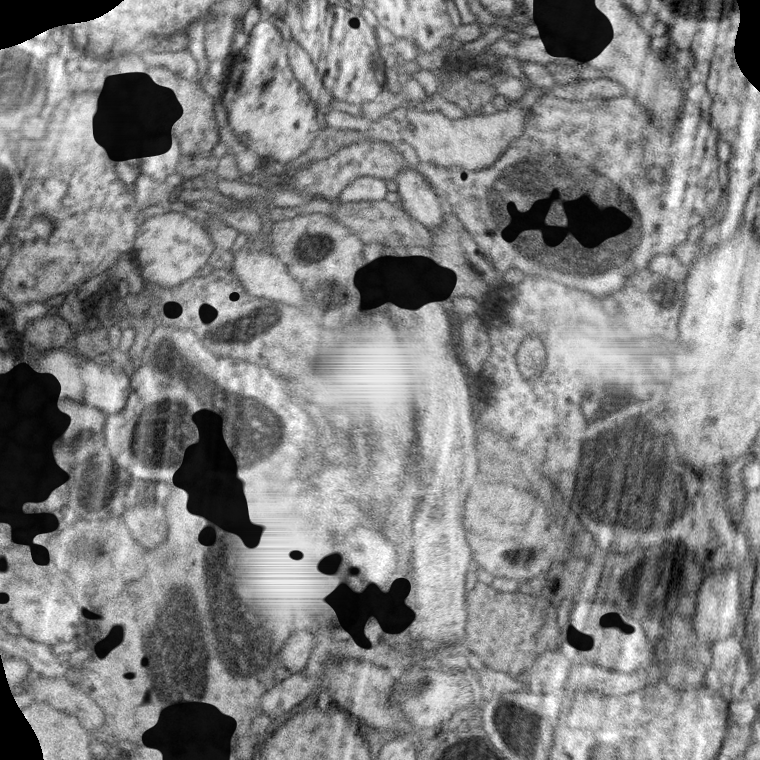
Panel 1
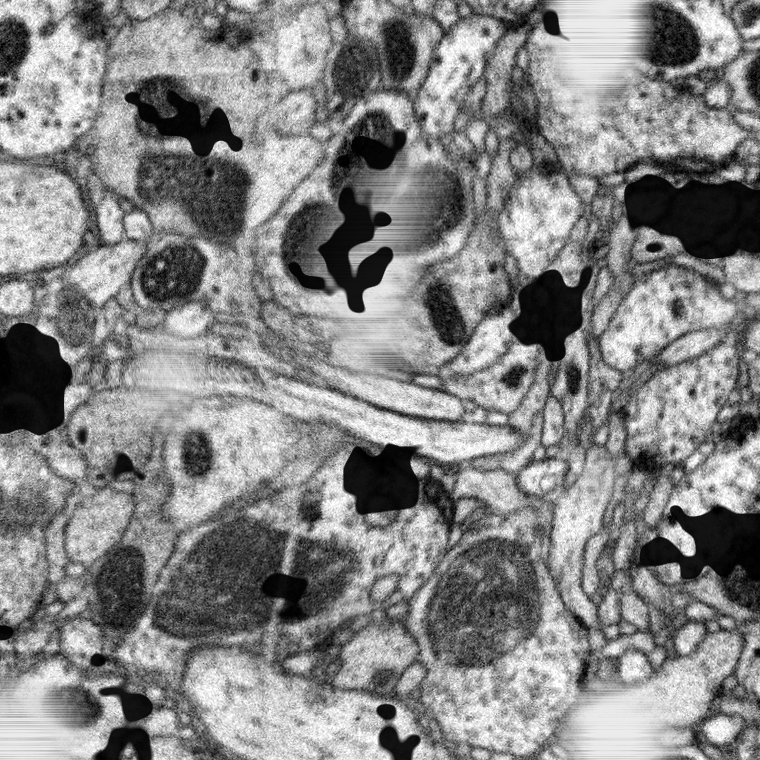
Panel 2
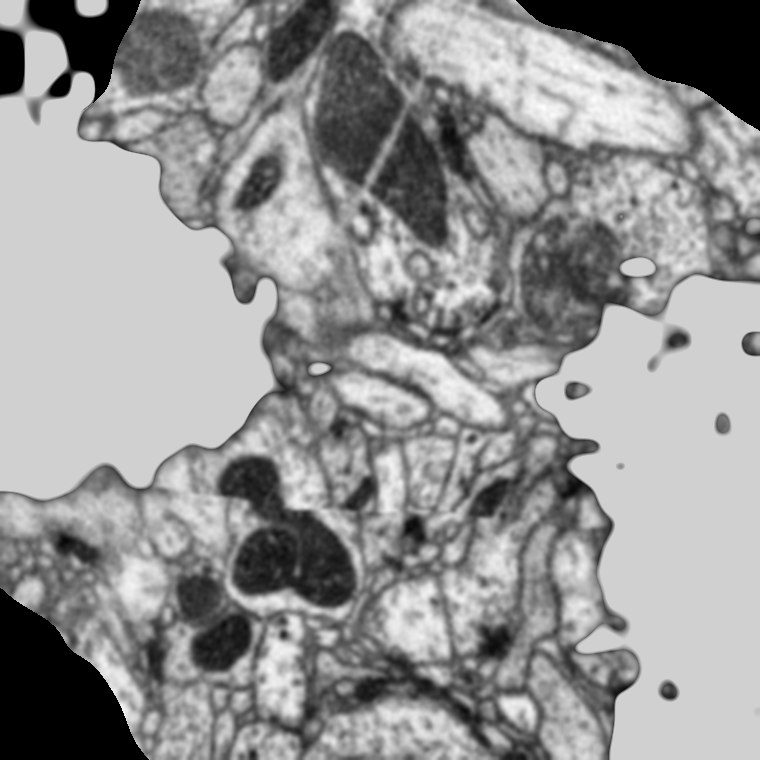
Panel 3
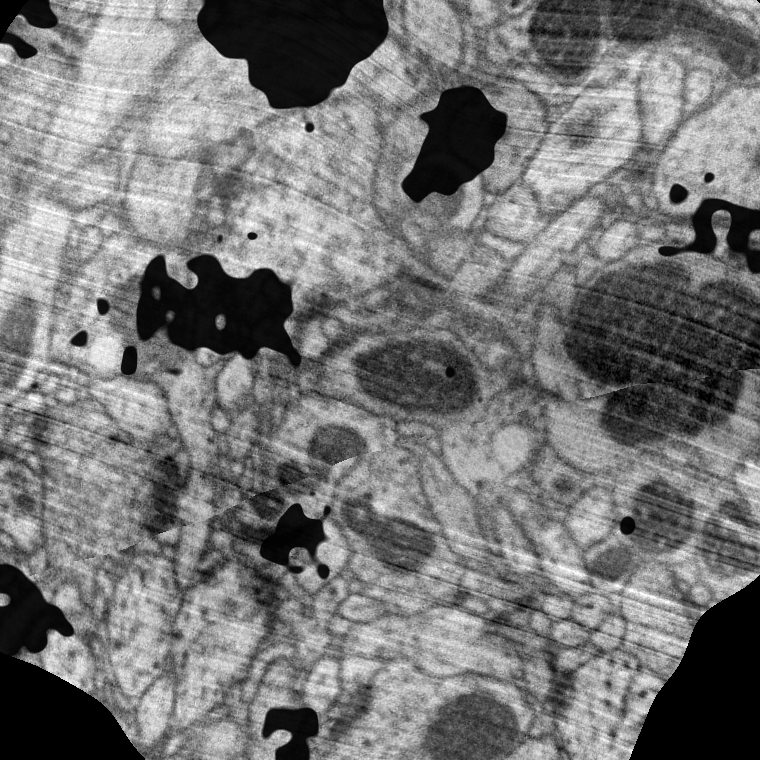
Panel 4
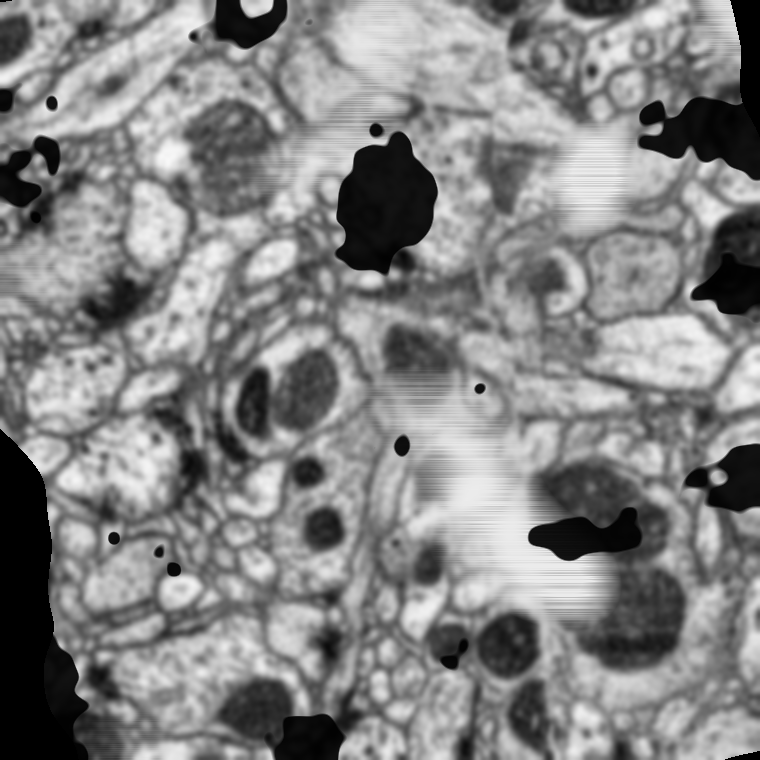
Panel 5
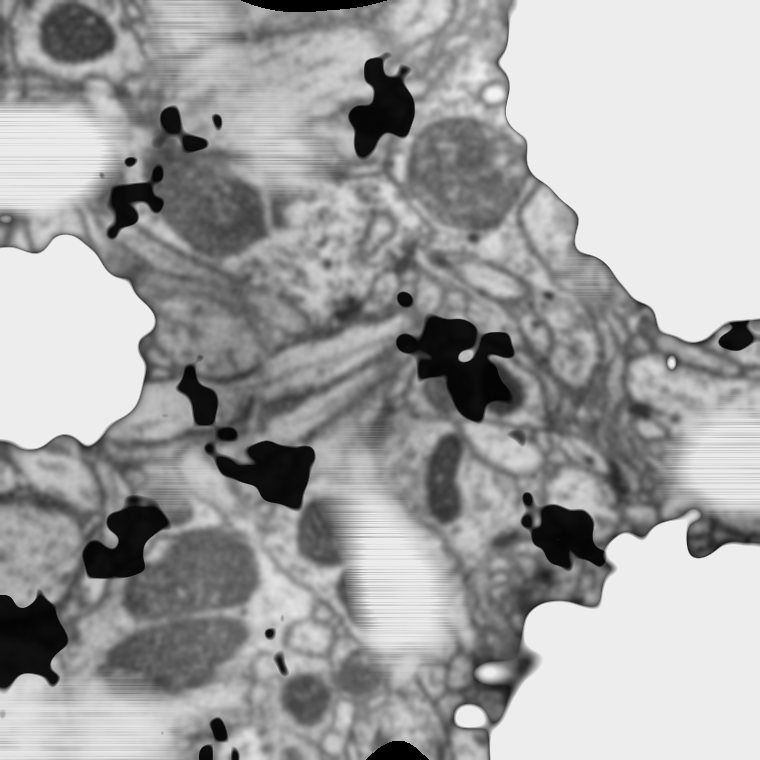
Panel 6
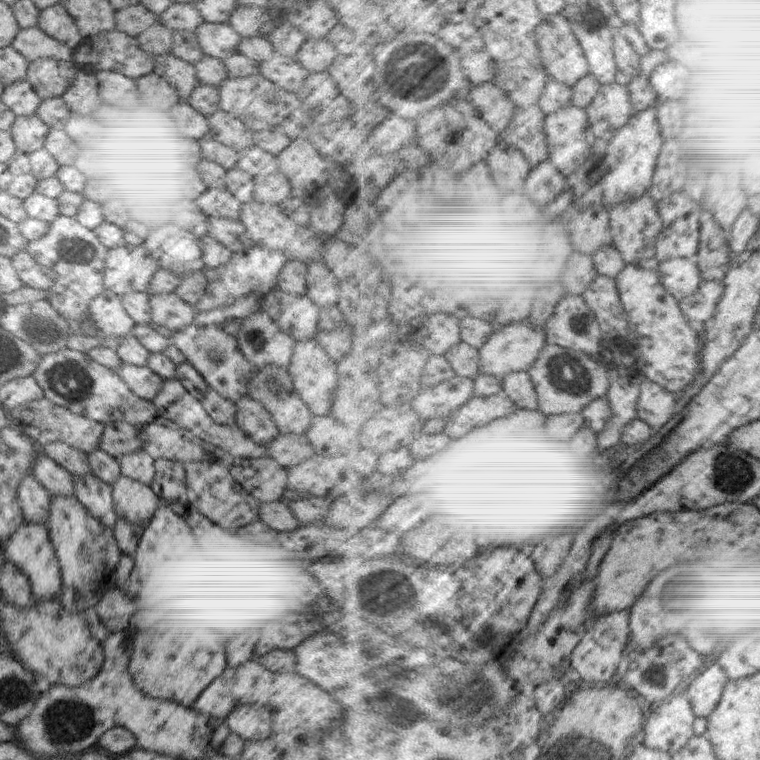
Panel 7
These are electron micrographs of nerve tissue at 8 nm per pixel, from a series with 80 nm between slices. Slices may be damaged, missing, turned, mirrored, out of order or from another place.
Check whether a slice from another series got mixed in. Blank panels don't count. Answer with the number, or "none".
7

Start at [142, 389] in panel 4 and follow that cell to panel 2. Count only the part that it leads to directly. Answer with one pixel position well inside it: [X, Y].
[581, 510]

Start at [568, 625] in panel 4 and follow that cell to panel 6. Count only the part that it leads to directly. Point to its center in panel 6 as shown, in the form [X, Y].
[462, 672]

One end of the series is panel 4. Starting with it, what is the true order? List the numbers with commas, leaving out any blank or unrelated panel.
4, 5, 6, 1, 2, 3

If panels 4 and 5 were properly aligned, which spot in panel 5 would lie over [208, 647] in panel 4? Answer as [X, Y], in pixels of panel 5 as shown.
[124, 459]

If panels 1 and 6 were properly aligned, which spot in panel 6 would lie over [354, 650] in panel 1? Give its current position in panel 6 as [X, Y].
[119, 491]

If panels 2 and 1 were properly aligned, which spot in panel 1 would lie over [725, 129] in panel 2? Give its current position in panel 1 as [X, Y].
[66, 112]

